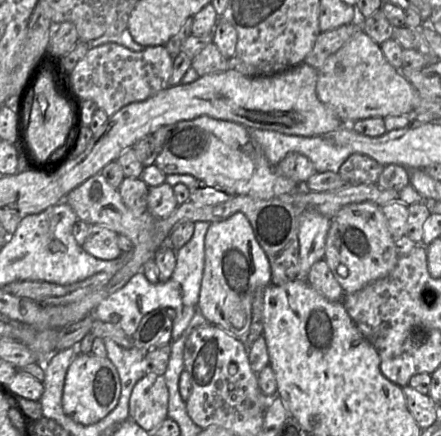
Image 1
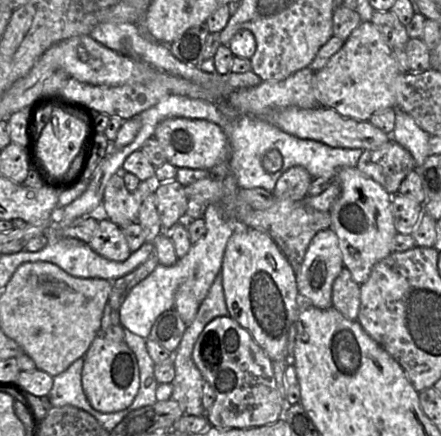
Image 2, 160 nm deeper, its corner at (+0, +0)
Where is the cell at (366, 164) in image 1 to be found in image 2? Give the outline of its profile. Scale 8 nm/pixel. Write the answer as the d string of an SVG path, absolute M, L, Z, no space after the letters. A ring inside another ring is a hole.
M393 140L377 149L364 150L356 168L367 177L379 183L389 194L396 195L401 182L416 169L415 161L408 150Z

